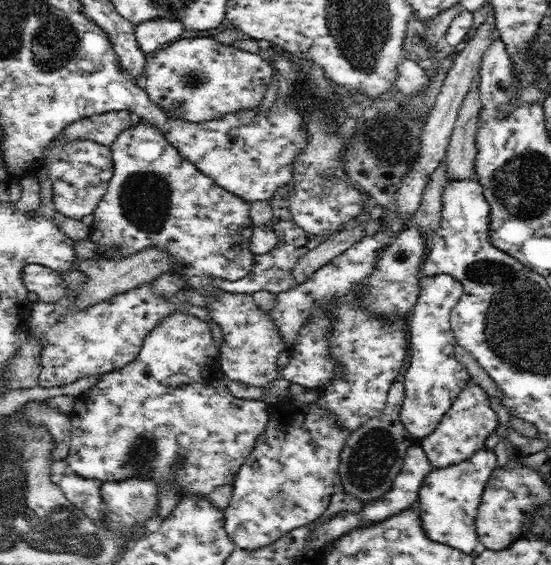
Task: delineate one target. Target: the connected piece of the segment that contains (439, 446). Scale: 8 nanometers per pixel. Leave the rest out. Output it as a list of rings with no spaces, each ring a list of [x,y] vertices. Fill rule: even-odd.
[[[470,379],[463,391],[457,396],[452,406],[439,422],[439,426],[428,437],[420,440],[430,464],[434,468],[448,468],[450,465],[470,459],[477,450],[486,448],[485,440],[496,432],[498,427],[497,412],[491,406],[491,397],[484,388]]]

